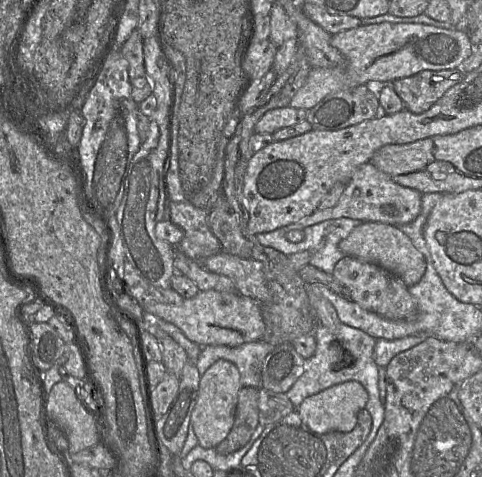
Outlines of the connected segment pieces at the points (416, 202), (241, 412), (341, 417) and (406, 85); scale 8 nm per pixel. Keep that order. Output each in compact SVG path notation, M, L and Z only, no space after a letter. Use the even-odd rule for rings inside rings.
M370 162L360 165L346 183L338 203L329 209L315 210L311 215L302 218L297 223L281 229L304 230L308 226L318 224L328 219L351 218L360 222L377 222L391 226L401 226L414 221L421 212L422 193L404 187L393 181L387 174L378 170Z
M242 386L238 392L233 426L226 438L217 445L216 452L231 454L244 447L259 424L259 388Z
M346 381L305 398L296 411L303 423L316 433L349 432L368 399L361 383Z
M459 69L424 70L415 75L393 81L396 94L404 103L404 109L414 114L421 114L429 110L451 87L464 79L465 75Z

